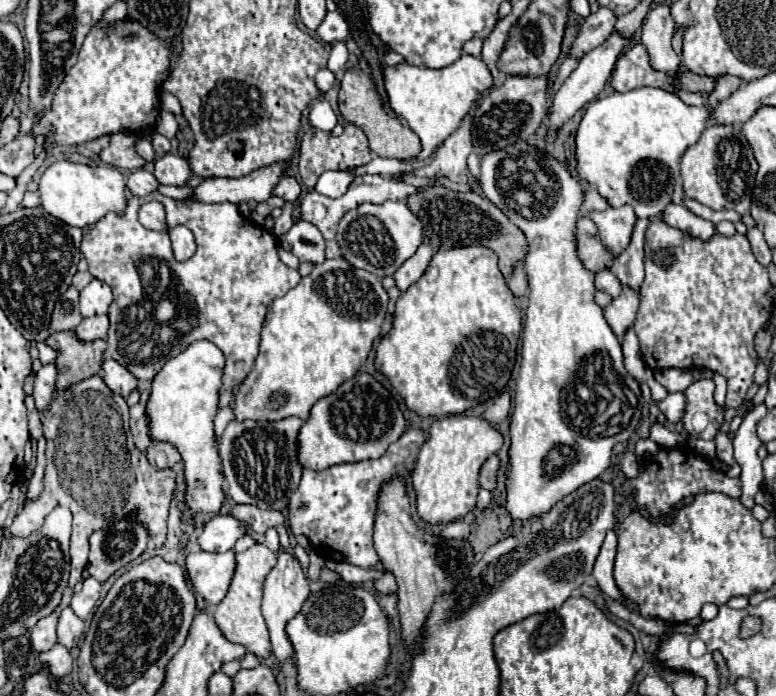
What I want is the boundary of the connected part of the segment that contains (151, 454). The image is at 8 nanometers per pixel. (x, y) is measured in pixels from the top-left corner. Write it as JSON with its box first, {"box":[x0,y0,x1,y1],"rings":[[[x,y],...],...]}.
{"box":[146,440,180,468],"rings":[[[154,440],[148,446],[146,456],[154,468],[172,468],[176,462],[180,462],[180,454],[170,442],[156,442]]]}

